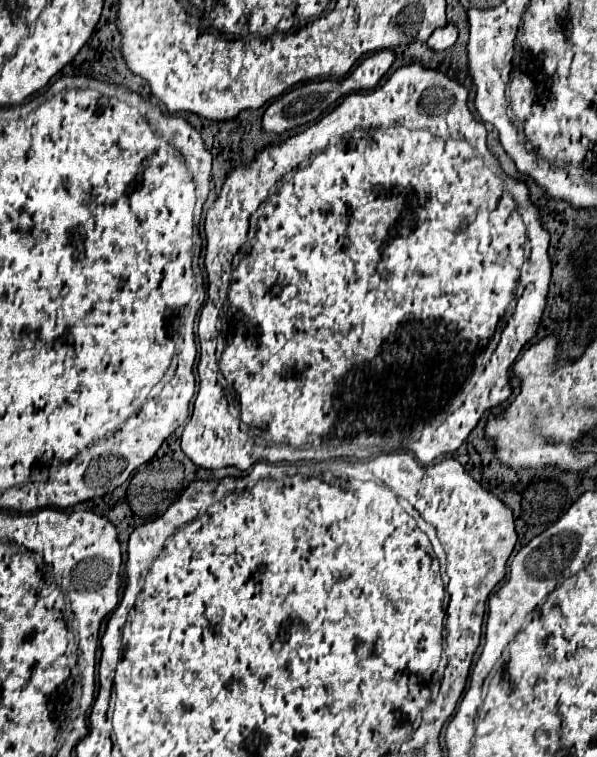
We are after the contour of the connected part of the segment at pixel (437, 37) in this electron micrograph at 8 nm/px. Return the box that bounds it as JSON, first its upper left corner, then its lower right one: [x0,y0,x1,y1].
[427,26,457,50]

